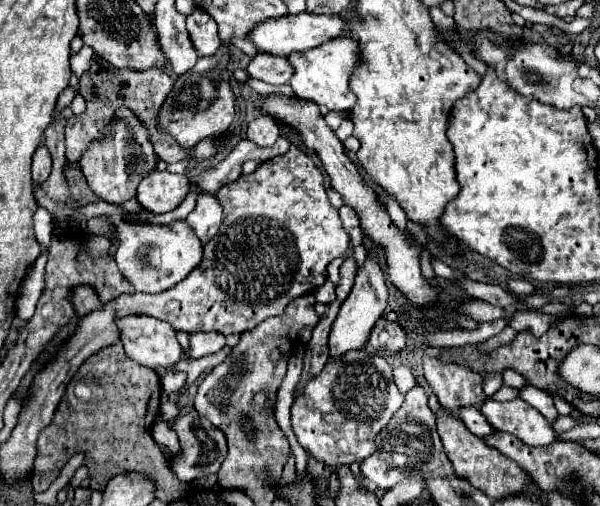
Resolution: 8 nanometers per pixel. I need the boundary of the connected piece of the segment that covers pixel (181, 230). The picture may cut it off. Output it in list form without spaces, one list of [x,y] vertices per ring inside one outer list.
[[[100,215],[88,221],[88,231],[112,237],[116,233],[120,247],[114,259],[120,273],[142,293],[160,293],[174,287],[202,261],[202,243],[188,231],[184,221],[174,221],[170,225],[128,225],[118,215]]]

